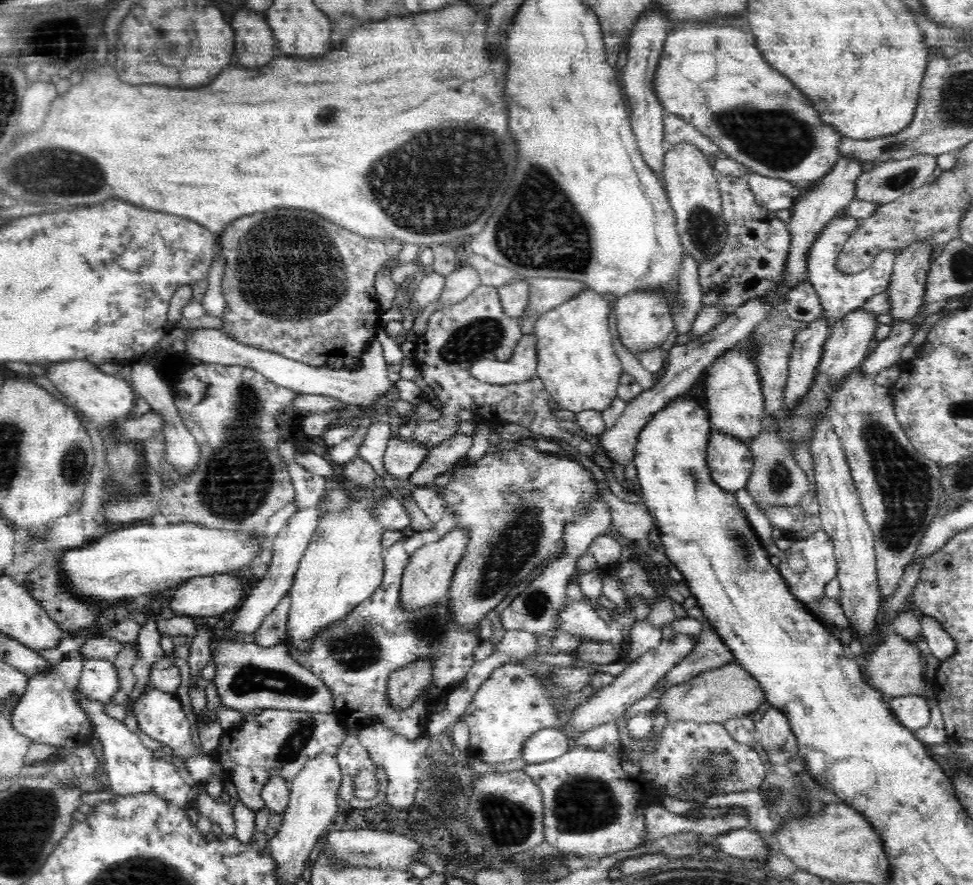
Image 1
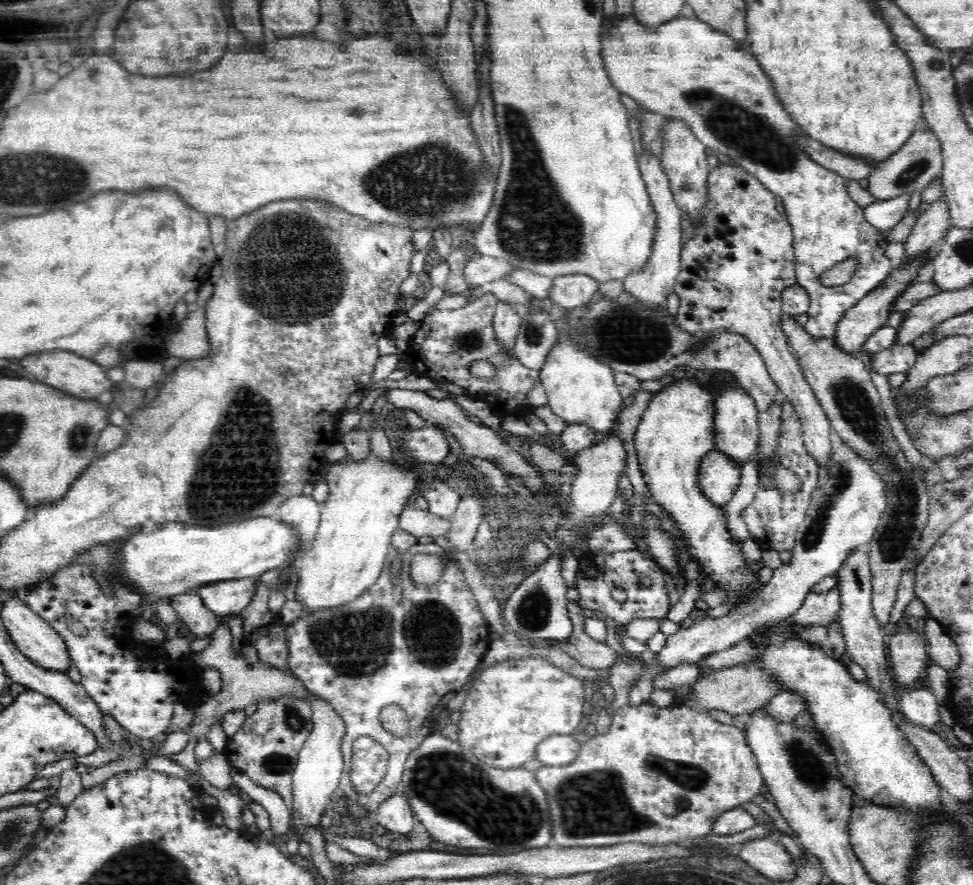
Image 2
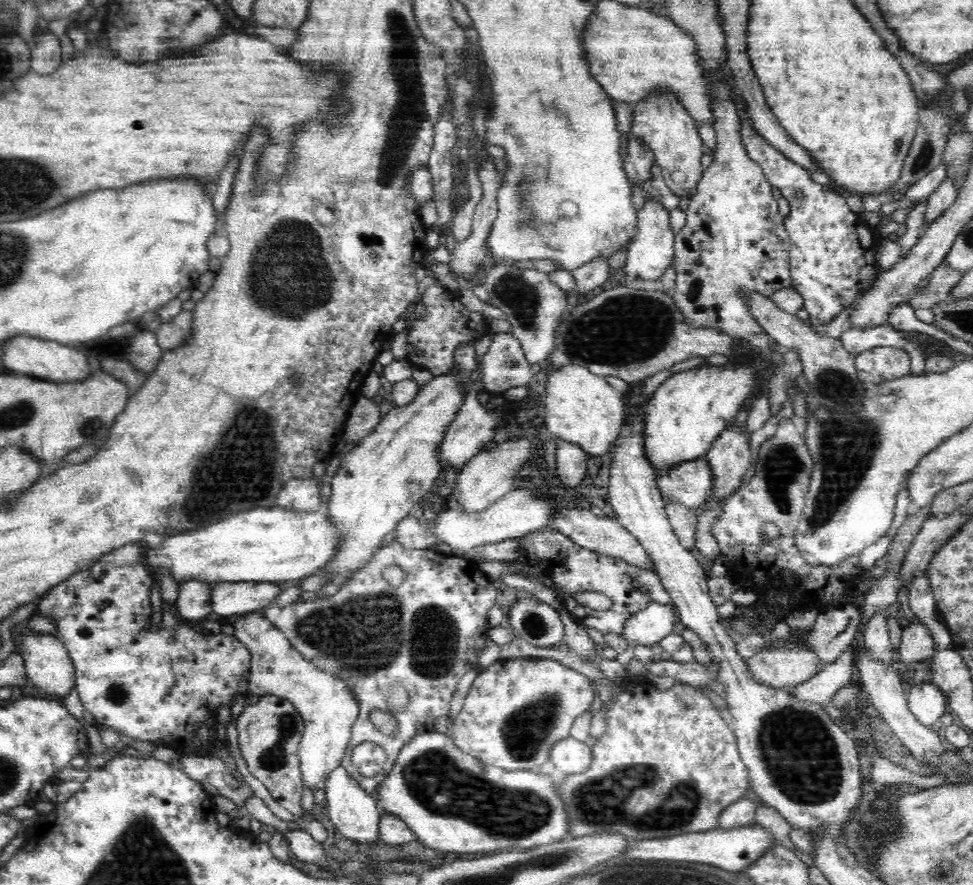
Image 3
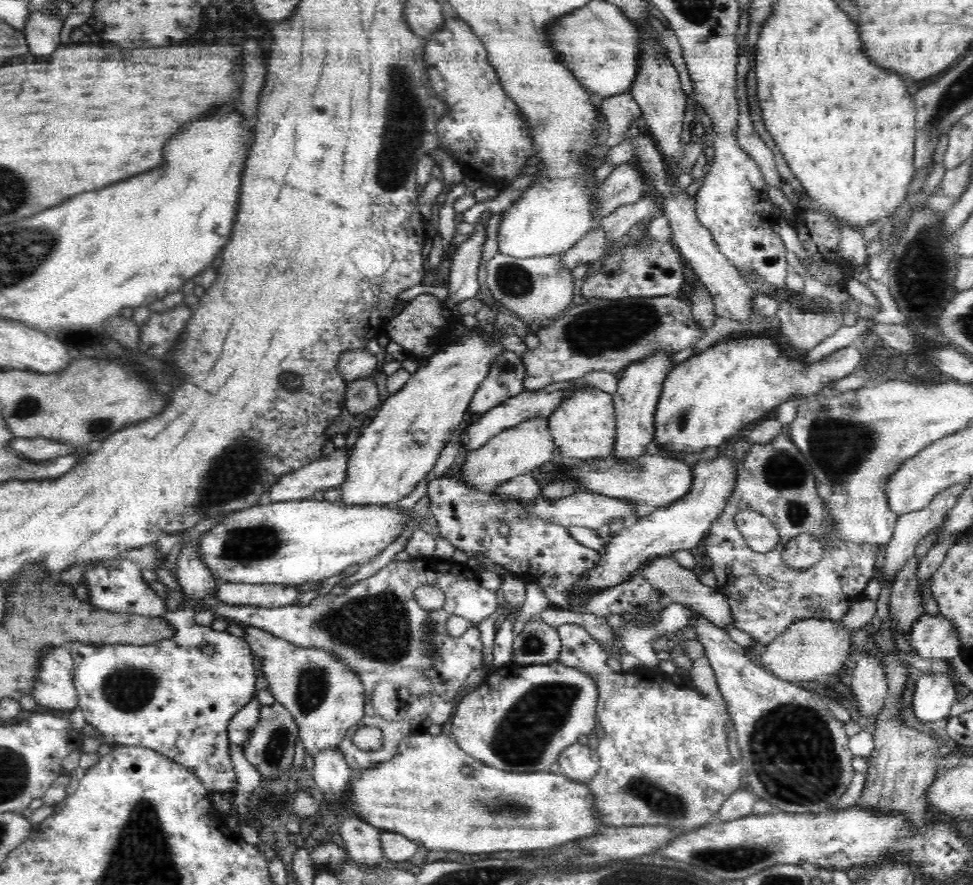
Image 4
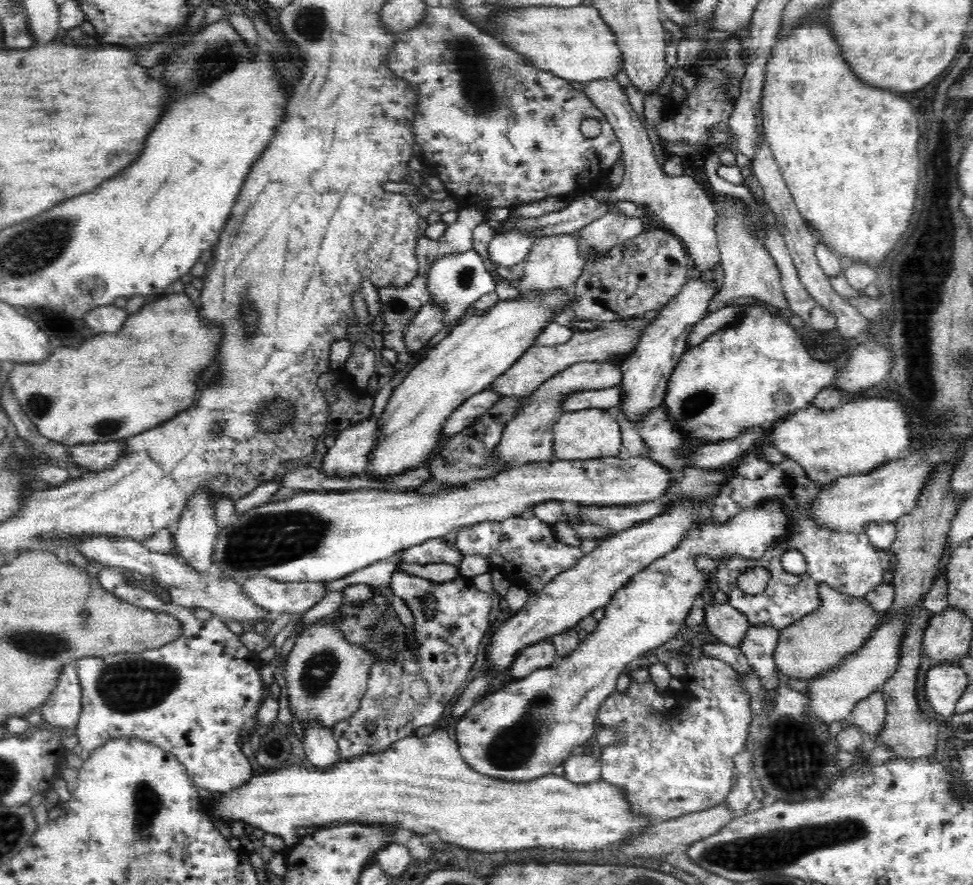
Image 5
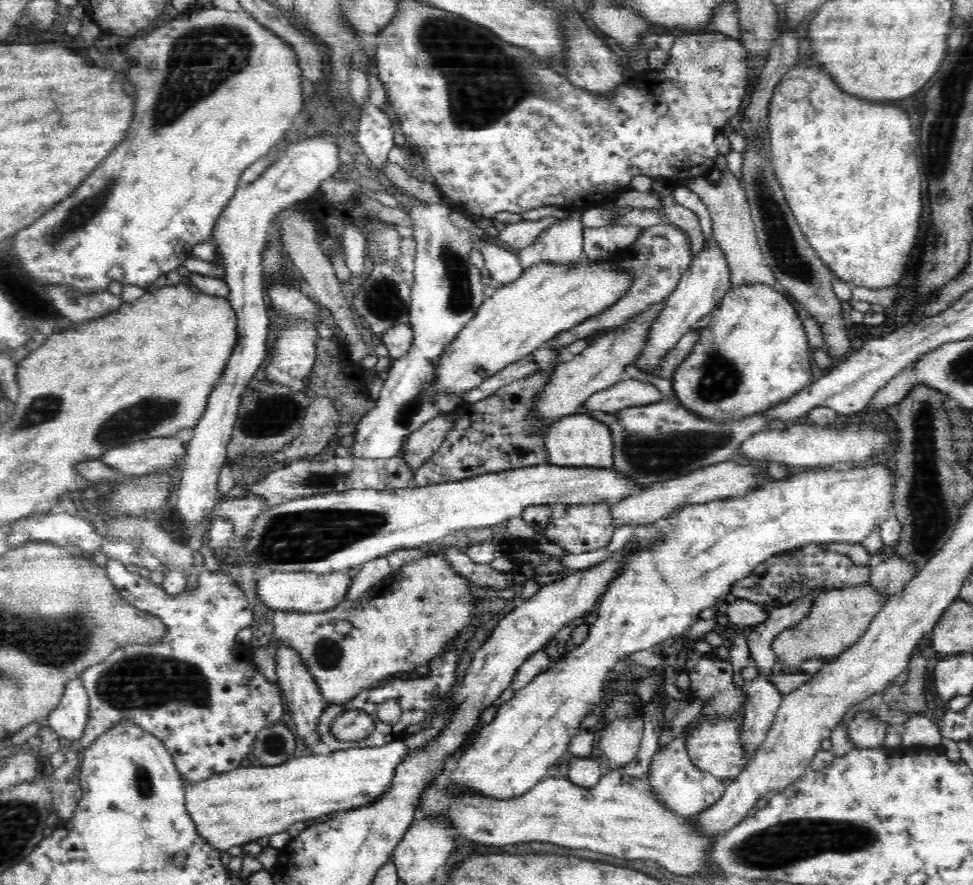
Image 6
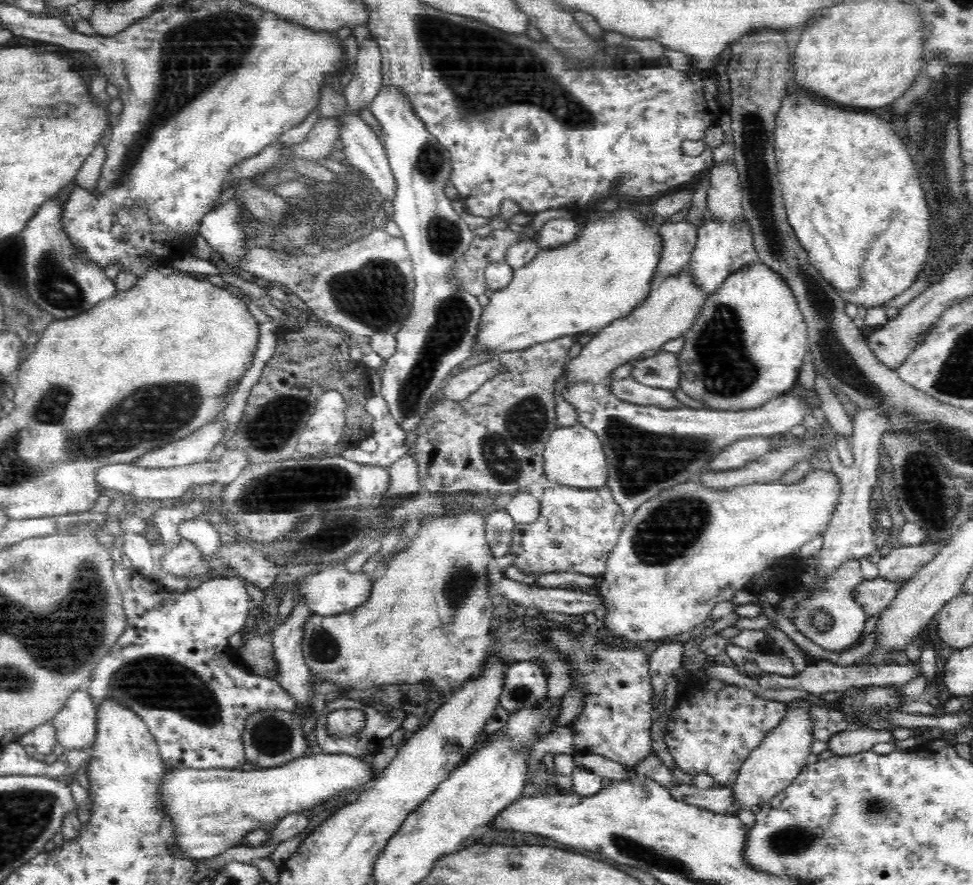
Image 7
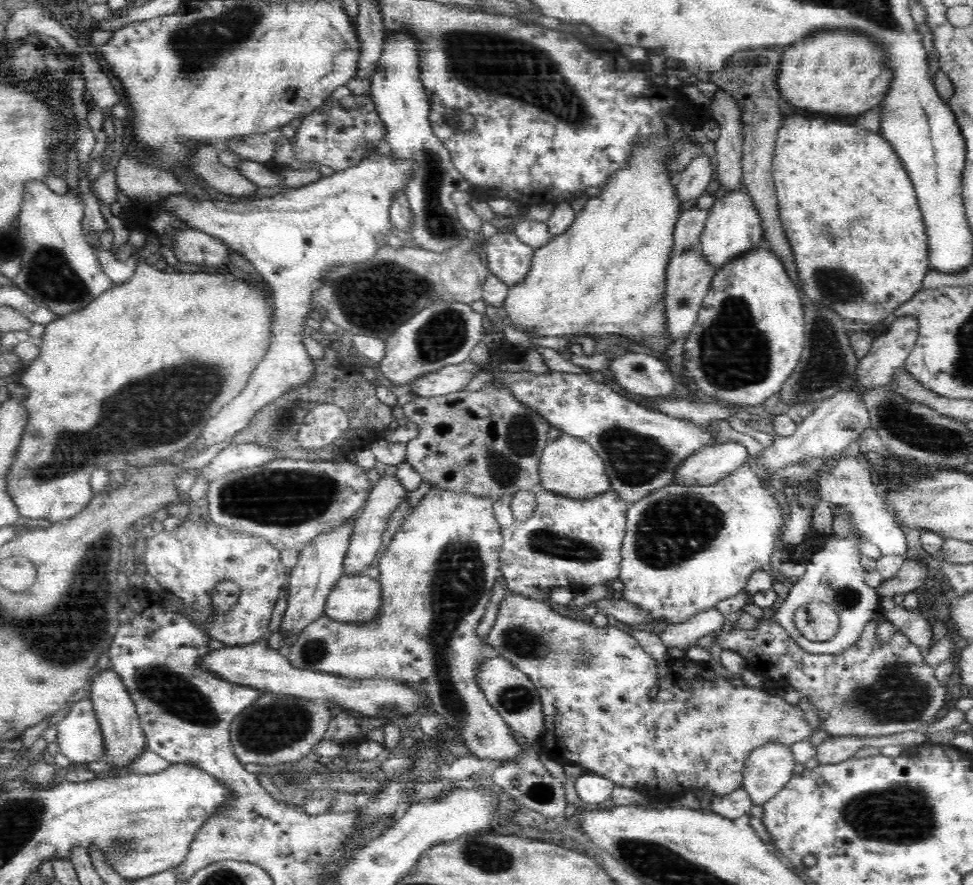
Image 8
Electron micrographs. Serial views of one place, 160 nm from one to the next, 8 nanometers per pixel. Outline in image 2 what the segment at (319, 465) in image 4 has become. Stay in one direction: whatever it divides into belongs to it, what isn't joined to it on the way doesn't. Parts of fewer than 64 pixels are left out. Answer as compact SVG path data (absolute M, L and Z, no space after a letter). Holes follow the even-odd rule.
M294 496L280 504L277 514L282 520L301 529L308 541L314 540L321 518L321 506L312 496Z

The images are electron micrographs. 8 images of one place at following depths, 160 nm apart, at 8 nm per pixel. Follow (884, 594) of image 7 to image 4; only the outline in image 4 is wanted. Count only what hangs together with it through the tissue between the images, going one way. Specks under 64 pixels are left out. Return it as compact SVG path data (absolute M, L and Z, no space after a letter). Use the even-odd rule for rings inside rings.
M824 617L820 619L802 619L791 624L780 636L777 636L755 655L760 665L770 671L774 676L790 682L810 681L815 679L830 679L834 674L841 674L844 663L850 659L852 654L852 634L854 629L846 629L840 620L830 620Z

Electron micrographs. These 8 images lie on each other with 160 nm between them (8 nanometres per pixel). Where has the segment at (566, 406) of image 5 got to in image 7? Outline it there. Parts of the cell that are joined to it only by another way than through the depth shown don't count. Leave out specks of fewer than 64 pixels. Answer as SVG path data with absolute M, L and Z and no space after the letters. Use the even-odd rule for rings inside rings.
M630 377L624 379L611 379L608 387L620 400L632 402L637 405L656 405L662 408L686 407L674 397L671 390L658 387L647 387L634 382Z

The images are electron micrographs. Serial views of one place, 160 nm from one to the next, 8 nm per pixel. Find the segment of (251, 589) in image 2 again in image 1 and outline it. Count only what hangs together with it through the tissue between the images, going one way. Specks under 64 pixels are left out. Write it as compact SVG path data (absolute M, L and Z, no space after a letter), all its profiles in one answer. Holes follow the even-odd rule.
M228 575L192 578L171 596L175 615L189 617L217 616L234 608L244 592L241 579Z

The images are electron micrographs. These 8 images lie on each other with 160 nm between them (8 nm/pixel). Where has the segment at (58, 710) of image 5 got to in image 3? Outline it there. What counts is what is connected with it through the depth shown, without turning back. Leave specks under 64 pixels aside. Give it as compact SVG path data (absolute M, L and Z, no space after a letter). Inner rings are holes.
M28 622L18 624L13 629L12 640L14 641L15 652L23 658L27 678L42 693L54 694L64 698L75 686L75 672L69 652L54 635L34 633L30 630Z

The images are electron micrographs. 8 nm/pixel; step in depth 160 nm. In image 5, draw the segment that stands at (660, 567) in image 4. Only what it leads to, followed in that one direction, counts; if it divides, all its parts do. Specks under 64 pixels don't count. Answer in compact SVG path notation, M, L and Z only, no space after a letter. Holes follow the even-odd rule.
M713 599L701 602L704 609L704 621L710 634L723 643L738 647L751 624L745 614L729 603L714 603Z

